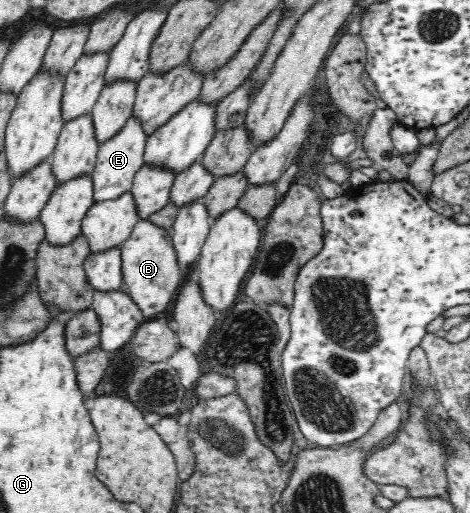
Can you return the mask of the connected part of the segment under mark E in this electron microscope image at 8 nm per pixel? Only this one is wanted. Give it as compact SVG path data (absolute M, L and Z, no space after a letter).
M131 115L129 120L111 139L99 142L96 165L92 171L94 201L117 199L121 193L129 191L134 182L134 175L145 164L144 149L148 135L138 115Z

